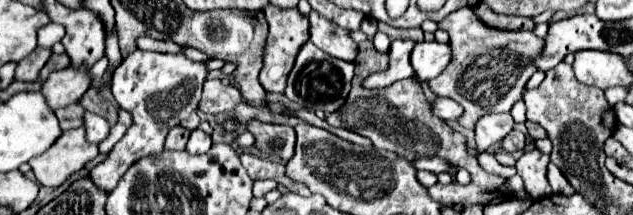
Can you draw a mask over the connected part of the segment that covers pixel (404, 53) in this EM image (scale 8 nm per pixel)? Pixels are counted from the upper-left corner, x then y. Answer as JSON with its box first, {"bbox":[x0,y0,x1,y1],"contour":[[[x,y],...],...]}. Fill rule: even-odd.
{"bbox":[363,40,415,88],"contour":[[[393,40],[389,48],[389,66],[383,72],[375,72],[363,80],[363,88],[385,88],[397,80],[403,78],[413,78],[415,74],[411,72],[409,64],[409,54],[415,42],[411,40]],[[369,80],[377,80],[377,84],[369,84]]]}

